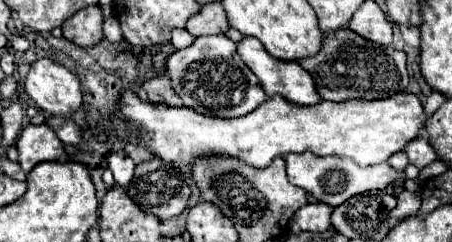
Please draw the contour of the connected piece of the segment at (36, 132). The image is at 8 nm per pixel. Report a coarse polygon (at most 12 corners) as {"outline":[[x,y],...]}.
{"outline":[[27,125],[17,141],[19,165],[65,155],[63,141],[49,125]]}

